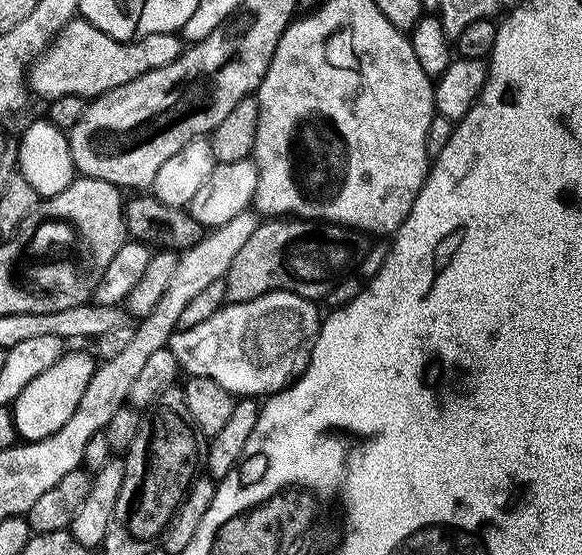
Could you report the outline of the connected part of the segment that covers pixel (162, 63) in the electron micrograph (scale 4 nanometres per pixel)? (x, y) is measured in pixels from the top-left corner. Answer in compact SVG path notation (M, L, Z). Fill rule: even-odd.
M75 20L55 39L52 52L34 62L28 74L29 89L45 100L64 96L93 100L132 84L132 80L140 80L140 76L148 76L148 72L168 68L168 64L180 60L183 52L184 42L178 34L148 36L136 43L117 42L112 36L104 36L91 22Z

